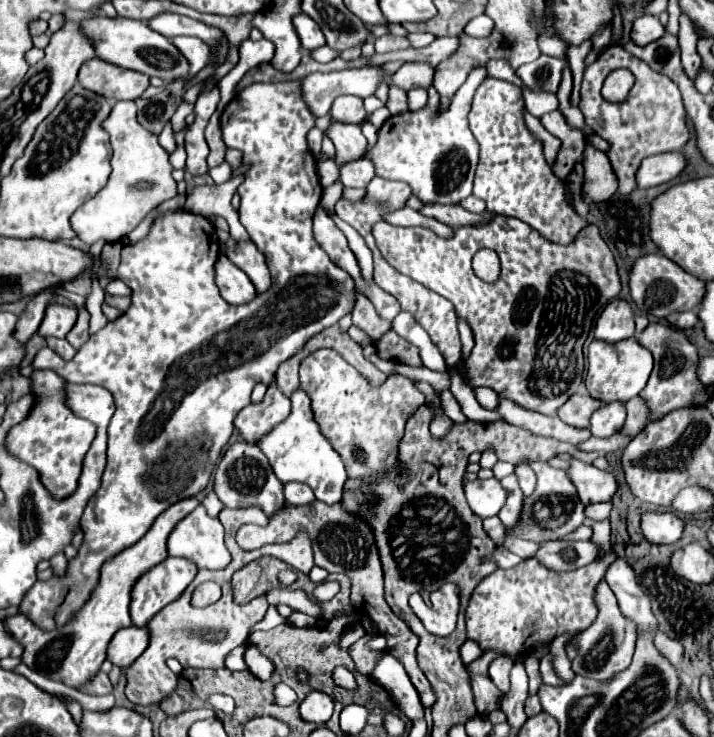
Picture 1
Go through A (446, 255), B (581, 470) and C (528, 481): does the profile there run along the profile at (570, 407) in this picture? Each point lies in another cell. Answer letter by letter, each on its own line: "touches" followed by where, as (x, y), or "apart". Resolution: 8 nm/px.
A: touches (566, 401)
B: apart
C: apart

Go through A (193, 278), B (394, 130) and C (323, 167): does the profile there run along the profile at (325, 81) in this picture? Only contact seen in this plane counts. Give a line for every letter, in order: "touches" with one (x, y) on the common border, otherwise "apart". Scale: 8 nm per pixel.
A: touches (304, 101)
B: apart
C: apart

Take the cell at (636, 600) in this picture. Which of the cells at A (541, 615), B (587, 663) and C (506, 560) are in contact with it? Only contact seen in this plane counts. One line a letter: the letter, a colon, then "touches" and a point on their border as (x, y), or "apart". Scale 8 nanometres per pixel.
A: touches (608, 565)
B: touches (619, 606)
C: apart

